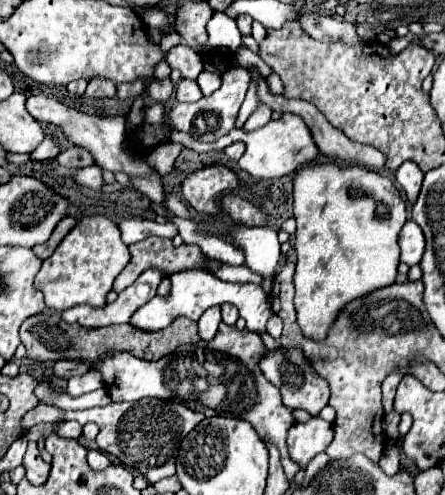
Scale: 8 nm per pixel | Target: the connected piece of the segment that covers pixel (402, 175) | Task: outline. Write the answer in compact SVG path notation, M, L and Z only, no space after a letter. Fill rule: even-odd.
M405 161L397 171L395 171L395 179L397 183L403 187L403 191L407 193L407 199L411 203L415 203L419 189L421 189L421 181L423 181L423 173L417 169L415 163Z

